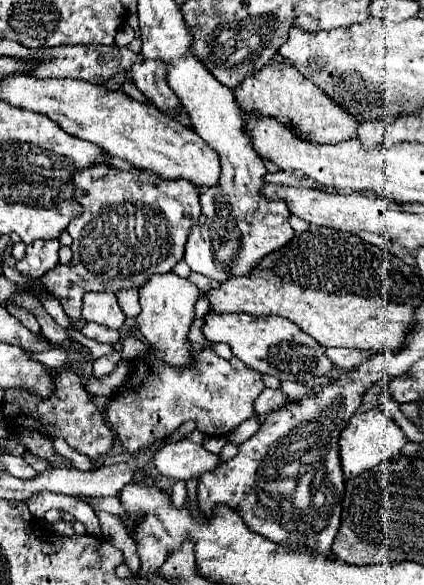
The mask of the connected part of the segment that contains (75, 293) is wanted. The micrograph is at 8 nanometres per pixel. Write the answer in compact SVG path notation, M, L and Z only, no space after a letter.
M93 166L77 172L71 182L73 194L81 206L81 214L71 220L73 258L69 264L57 264L53 270L37 278L49 294L59 298L65 314L73 324L81 320L81 300L85 292L119 292L123 288L137 288L149 274L163 274L173 270L175 262L183 258L185 238L189 228L199 220L201 204L197 186L191 182L165 182L149 170L117 170L115 166Z

